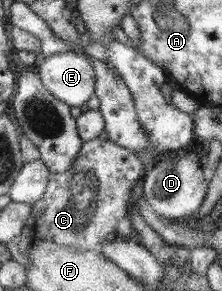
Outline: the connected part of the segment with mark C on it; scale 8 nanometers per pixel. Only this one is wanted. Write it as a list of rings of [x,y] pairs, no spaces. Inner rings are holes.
[[[95,138],[84,142],[69,171],[49,175],[43,197],[32,205],[33,211],[16,239],[19,253],[27,256],[33,245],[51,240],[75,251],[96,249],[103,241],[116,236],[119,222],[133,207],[133,189],[147,170],[139,156],[112,141]]]

